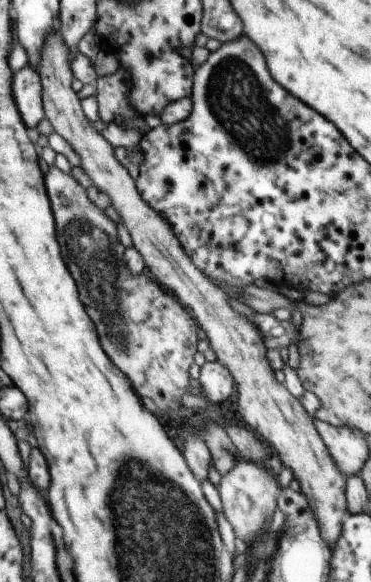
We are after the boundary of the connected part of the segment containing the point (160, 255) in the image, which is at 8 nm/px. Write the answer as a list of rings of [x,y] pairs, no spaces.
[[[60,29],[48,33],[42,45],[42,61],[38,63],[37,69],[42,80],[43,116],[50,131],[70,145],[80,158],[79,167],[88,176],[92,186],[108,196],[110,206],[118,212],[120,222],[130,234],[133,249],[142,257],[145,272],[150,274],[162,290],[174,295],[182,307],[193,313],[217,361],[234,371],[234,383],[238,383],[236,409],[240,417],[247,426],[252,427],[253,433],[268,441],[276,450],[282,465],[290,469],[293,479],[300,485],[300,492],[308,499],[309,507],[318,520],[321,536],[331,549],[341,534],[344,518],[348,515],[345,476],[329,455],[313,417],[304,411],[298,399],[290,395],[283,384],[276,382],[272,365],[265,355],[262,335],[248,321],[249,316],[232,311],[226,291],[194,267],[176,240],[169,223],[141,199],[128,171],[116,161],[114,149],[82,115],[78,99],[70,89],[72,73],[68,59],[70,51],[62,41]]]

